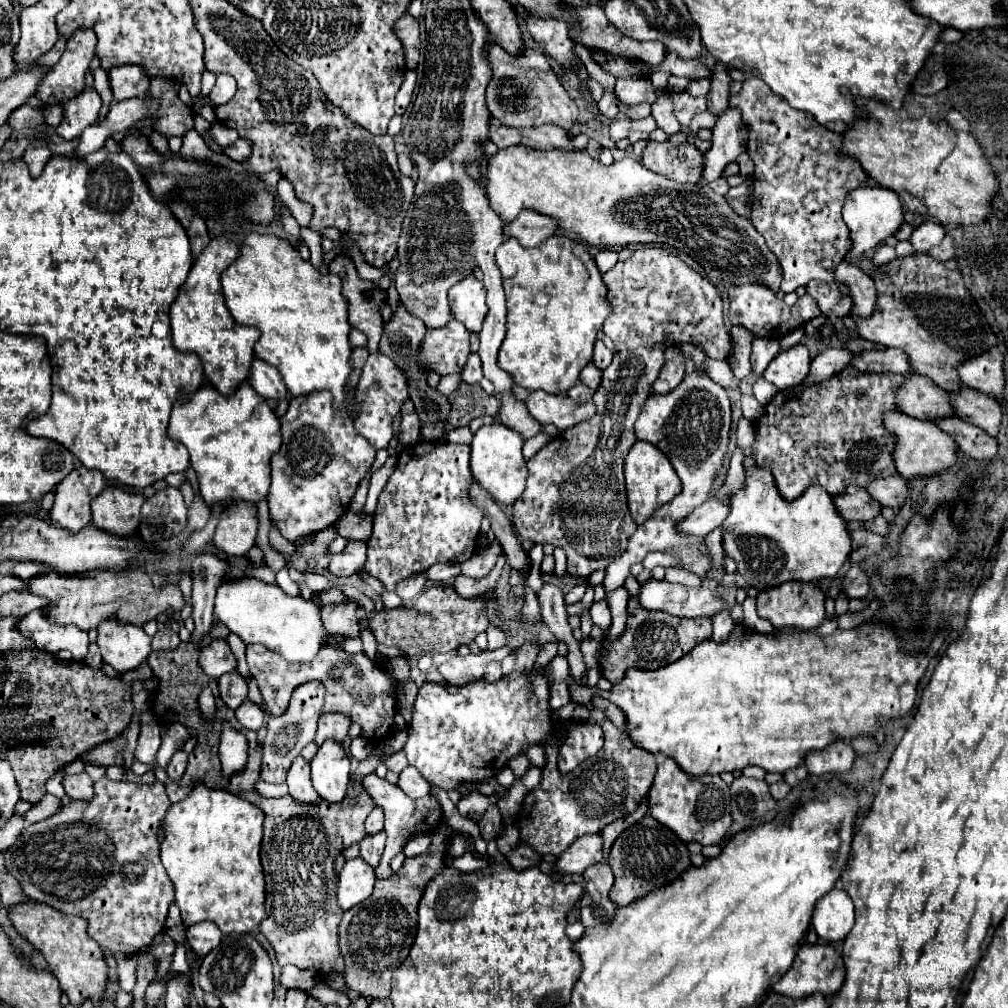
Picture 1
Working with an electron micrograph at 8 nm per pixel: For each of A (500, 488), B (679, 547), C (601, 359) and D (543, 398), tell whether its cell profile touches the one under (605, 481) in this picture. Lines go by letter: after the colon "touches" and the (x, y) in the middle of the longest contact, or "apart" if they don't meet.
A: touches (525, 483)
B: touches (638, 416)
C: touches (610, 361)
D: touches (583, 420)

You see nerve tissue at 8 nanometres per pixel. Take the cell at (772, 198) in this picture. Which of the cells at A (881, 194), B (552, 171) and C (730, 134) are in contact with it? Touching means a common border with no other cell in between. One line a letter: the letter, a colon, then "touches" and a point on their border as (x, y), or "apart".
A: touches (842, 217)
B: touches (770, 251)
C: touches (742, 122)

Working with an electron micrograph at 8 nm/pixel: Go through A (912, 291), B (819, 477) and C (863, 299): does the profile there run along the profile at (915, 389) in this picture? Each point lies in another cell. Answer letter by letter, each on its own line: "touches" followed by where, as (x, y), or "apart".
A: touches (930, 380)
B: touches (895, 396)
C: apart

